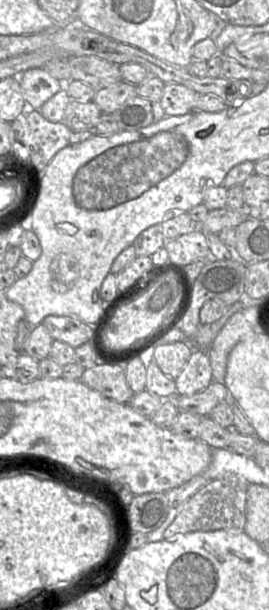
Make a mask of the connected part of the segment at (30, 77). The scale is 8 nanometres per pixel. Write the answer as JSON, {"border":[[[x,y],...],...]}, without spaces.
{"border":[[[45,68],[28,69],[19,74],[18,78],[29,108],[40,109],[61,89],[61,82]]]}

